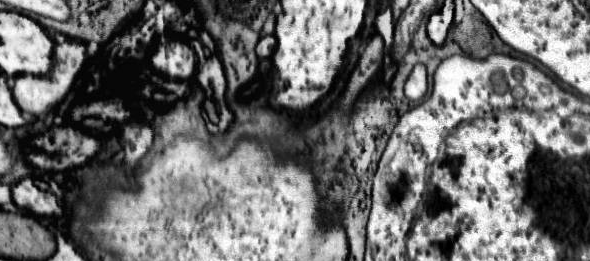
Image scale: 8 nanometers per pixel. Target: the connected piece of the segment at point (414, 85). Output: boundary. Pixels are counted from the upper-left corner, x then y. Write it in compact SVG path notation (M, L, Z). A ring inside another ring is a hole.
M417 63L405 83L405 95L411 101L419 101L423 99L425 93L427 93L427 71L423 63Z

